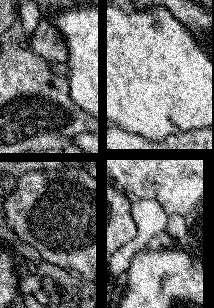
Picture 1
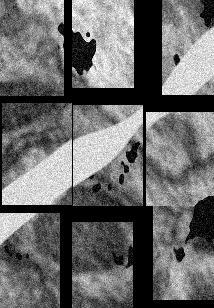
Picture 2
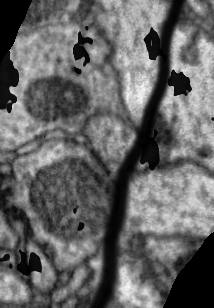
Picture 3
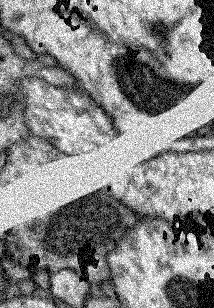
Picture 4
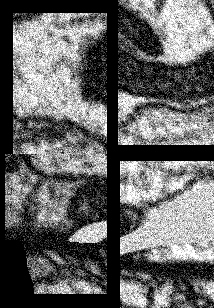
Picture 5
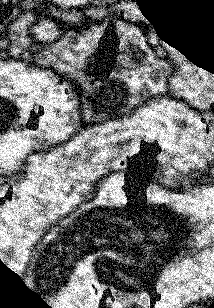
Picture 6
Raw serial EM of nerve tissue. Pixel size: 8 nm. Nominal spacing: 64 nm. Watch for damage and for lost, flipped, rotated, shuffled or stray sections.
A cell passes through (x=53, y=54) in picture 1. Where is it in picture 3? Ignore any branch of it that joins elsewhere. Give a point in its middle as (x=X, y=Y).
(x=98, y=50)

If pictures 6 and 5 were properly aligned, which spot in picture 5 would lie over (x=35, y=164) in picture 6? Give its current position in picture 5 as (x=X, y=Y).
(x=182, y=179)

